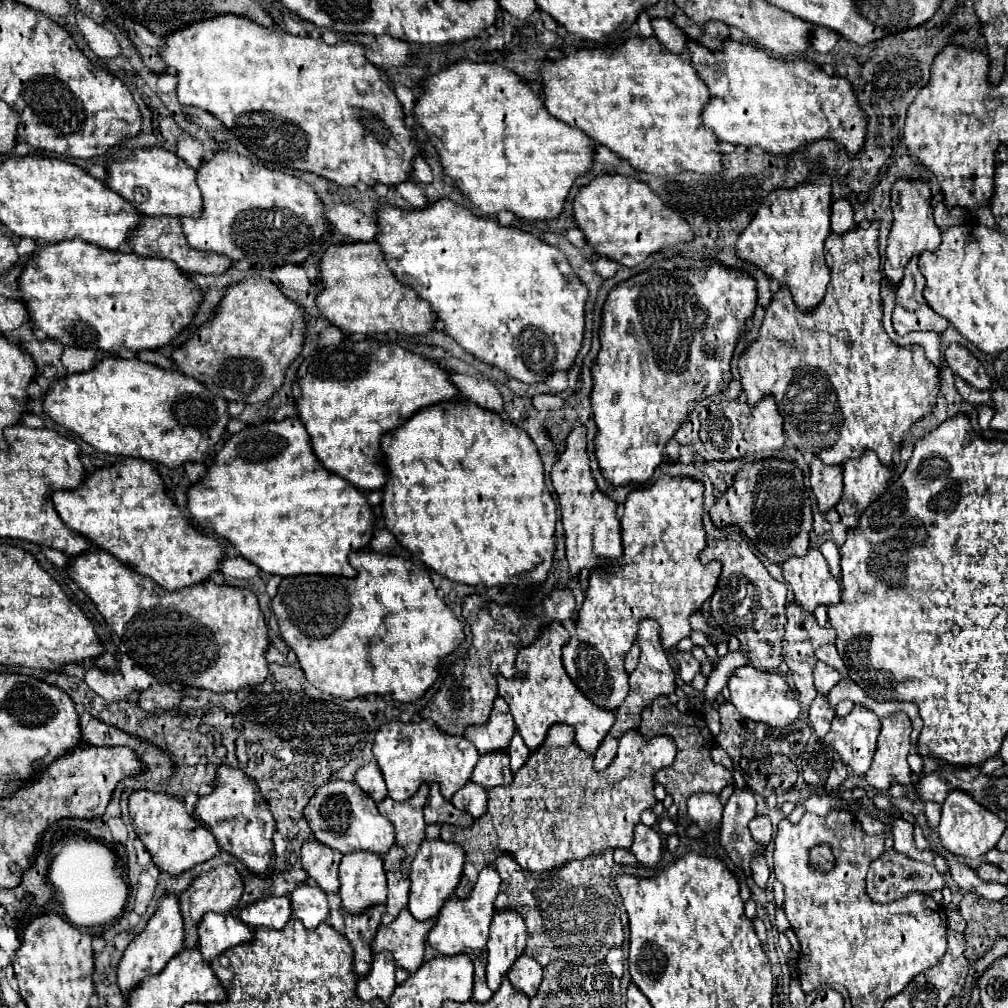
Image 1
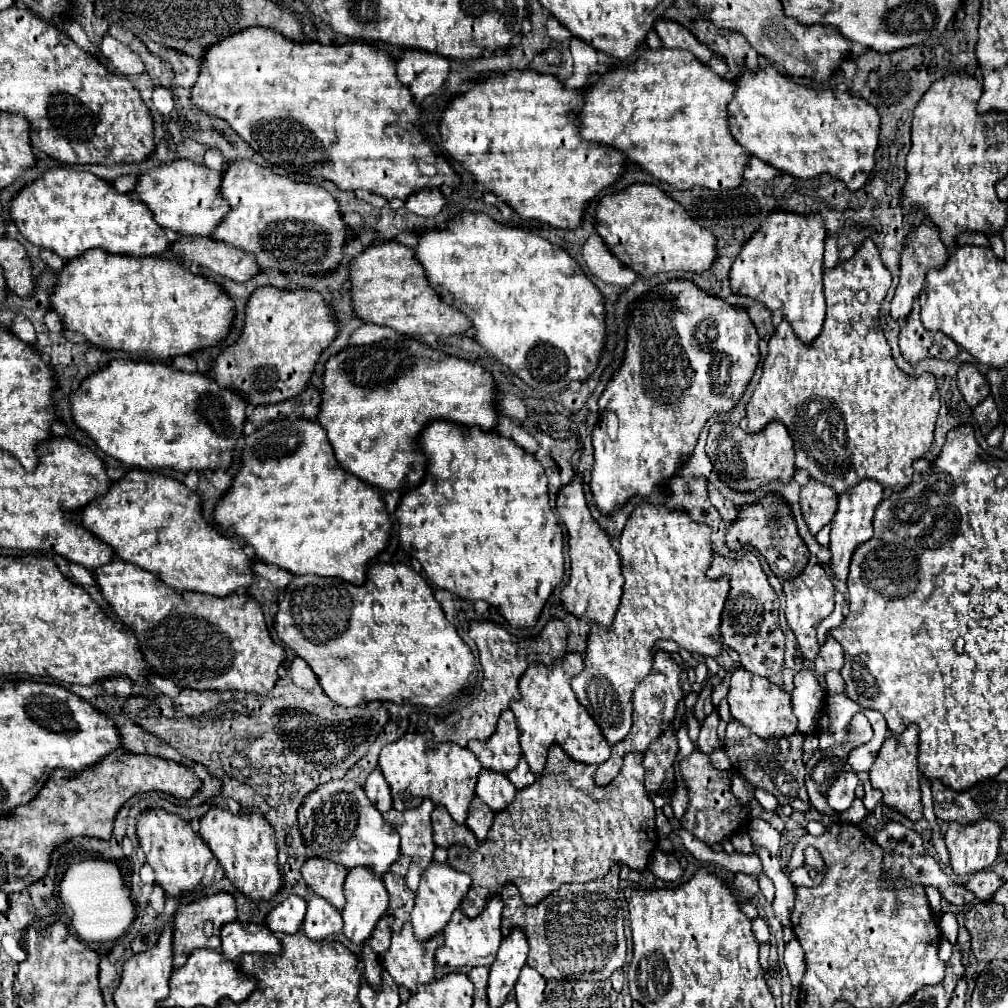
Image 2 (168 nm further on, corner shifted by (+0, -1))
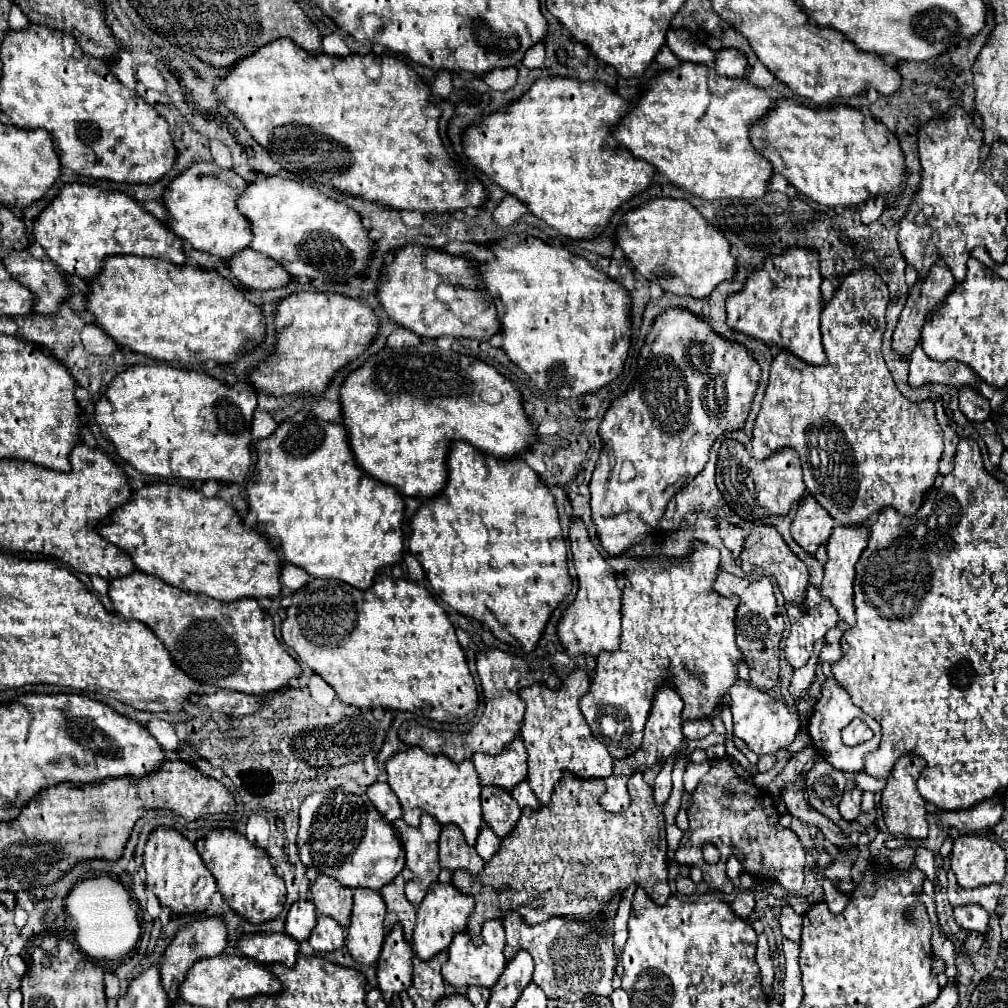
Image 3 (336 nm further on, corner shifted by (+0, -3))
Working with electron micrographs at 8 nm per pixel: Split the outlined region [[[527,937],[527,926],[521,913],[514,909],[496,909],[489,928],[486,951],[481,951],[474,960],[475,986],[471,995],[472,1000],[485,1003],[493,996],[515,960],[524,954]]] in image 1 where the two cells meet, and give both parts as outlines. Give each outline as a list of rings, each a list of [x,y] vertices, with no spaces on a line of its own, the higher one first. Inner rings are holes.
[[[496,909],[486,945],[486,982],[492,992],[496,992],[515,960],[524,954],[527,937],[521,913],[514,909]]]
[[[481,951],[479,956],[474,960],[475,975],[474,975],[474,987],[471,995],[471,999],[475,1002],[487,1002],[494,994],[489,989],[489,985],[486,982],[486,963],[488,960],[487,951]]]

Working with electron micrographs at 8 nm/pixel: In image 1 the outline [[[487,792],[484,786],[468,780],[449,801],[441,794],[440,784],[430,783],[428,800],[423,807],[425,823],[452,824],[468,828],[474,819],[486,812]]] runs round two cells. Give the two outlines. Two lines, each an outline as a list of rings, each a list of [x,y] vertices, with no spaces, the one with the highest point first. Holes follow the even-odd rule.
[[[468,780],[468,783],[453,794],[450,802],[455,808],[464,810],[476,819],[483,816],[487,810],[487,792],[484,786]]]
[[[430,783],[427,803],[423,807],[425,823],[452,824],[461,828],[471,826],[474,819],[471,814],[455,808],[440,792],[440,784]]]

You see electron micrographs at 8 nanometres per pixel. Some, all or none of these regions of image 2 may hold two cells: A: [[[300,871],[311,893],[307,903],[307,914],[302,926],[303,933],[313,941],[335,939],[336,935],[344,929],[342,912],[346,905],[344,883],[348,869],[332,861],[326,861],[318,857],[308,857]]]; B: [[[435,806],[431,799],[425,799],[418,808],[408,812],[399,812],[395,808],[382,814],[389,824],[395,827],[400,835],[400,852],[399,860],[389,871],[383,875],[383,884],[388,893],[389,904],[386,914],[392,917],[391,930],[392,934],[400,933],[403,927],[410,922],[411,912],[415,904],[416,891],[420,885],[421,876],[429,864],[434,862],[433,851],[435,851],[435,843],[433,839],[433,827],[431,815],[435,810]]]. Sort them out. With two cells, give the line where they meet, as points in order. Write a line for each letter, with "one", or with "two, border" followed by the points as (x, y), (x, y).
A: two, border (311, 895), (317, 894), (321, 896), (341, 912)
B: two, border (401, 855), (404, 854), (410, 858), (409, 866), (405, 873), (405, 883), (415, 892)

